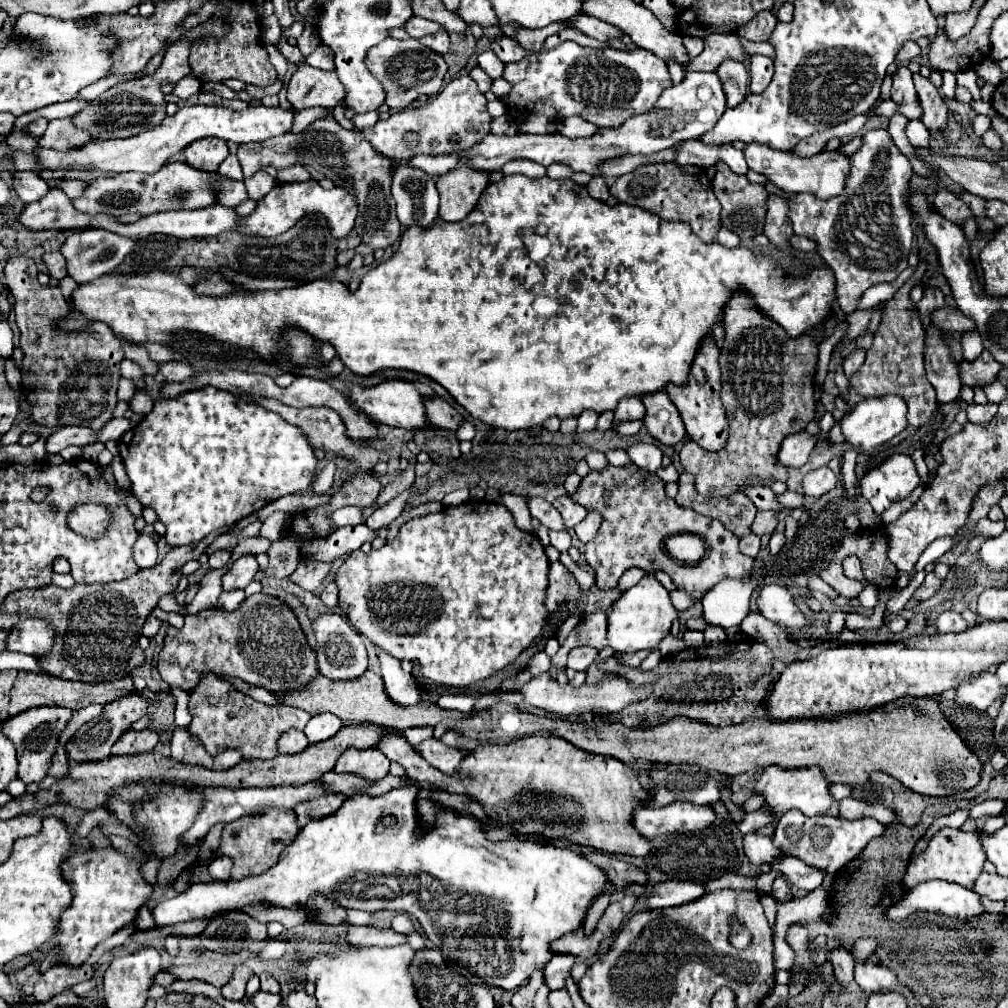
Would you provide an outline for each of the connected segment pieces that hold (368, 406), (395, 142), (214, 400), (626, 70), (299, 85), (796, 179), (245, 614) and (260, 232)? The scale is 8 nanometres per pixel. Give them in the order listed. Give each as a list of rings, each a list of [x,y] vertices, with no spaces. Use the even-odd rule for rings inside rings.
[[[391,380],[391,382],[381,382],[375,388],[359,388],[359,386],[349,386],[351,390],[351,400],[353,404],[367,412],[371,420],[387,426],[397,426],[405,430],[427,430],[431,424],[425,414],[425,400],[417,392],[417,388],[409,382],[403,380]]]
[[[463,74],[451,80],[431,102],[419,108],[403,108],[393,112],[389,120],[379,120],[373,128],[363,130],[367,140],[377,152],[391,158],[393,162],[407,162],[413,156],[447,156],[459,154],[465,148],[481,142],[489,132],[491,116],[487,112],[487,98],[479,92],[475,80]]]
[[[213,386],[189,390],[177,398],[157,400],[153,410],[139,424],[119,438],[119,454],[133,496],[143,506],[153,508],[167,526],[165,540],[169,546],[193,544],[213,530],[233,526],[237,520],[281,496],[305,492],[317,468],[315,452],[297,426],[287,424],[275,412],[257,408],[257,404],[243,402],[231,392]]]
[[[565,40],[553,50],[527,54],[521,62],[507,64],[503,78],[513,84],[513,90],[503,102],[517,114],[535,112],[549,120],[567,116],[583,116],[597,128],[613,128],[623,120],[651,112],[655,100],[671,86],[667,64],[643,48],[631,52],[613,48],[585,48],[573,40]]]
[[[301,64],[287,86],[287,100],[293,108],[335,108],[345,100],[345,86],[335,72],[315,70],[309,64]]]
[[[747,144],[743,148],[745,152],[745,160],[747,166],[753,172],[759,172],[763,176],[767,176],[775,186],[779,186],[781,190],[793,192],[793,194],[813,194],[817,198],[831,198],[837,196],[839,192],[843,192],[843,182],[847,180],[847,172],[849,172],[849,158],[839,154],[839,152],[821,152],[817,156],[811,158],[799,158],[793,152],[781,152],[781,150],[773,150],[765,144]]]
[[[267,594],[245,598],[233,612],[209,608],[187,616],[183,630],[169,626],[157,670],[169,686],[179,686],[185,692],[191,692],[205,672],[239,678],[269,692],[299,688],[319,674],[315,652],[311,652],[297,616],[279,598]]]
[[[309,178],[305,182],[291,182],[291,184],[277,184],[265,198],[257,202],[257,208],[239,220],[239,232],[245,236],[261,236],[261,238],[273,238],[297,224],[307,214],[323,214],[329,230],[335,238],[345,238],[353,230],[355,222],[355,196],[351,192],[343,192],[341,188],[323,190],[317,180]]]

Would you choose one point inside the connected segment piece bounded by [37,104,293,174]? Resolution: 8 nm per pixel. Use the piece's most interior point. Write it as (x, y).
(146, 153)

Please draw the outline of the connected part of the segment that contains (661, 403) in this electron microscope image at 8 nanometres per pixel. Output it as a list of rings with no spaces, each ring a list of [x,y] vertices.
[[[667,392],[655,396],[643,396],[647,414],[643,418],[647,432],[665,446],[675,446],[685,438],[685,428],[675,404],[669,400]]]

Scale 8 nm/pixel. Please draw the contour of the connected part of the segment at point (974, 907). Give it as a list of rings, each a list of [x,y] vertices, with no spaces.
[[[929,880],[925,884],[919,884],[911,890],[907,890],[899,902],[895,902],[891,908],[885,910],[885,918],[889,922],[903,924],[915,912],[941,912],[943,916],[947,916],[951,920],[959,920],[959,922],[967,922],[967,920],[973,920],[973,918],[985,914],[979,896],[975,896],[971,890],[967,890],[959,884],[951,884],[945,880]]]

